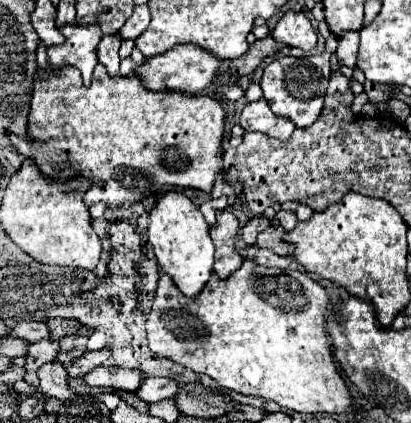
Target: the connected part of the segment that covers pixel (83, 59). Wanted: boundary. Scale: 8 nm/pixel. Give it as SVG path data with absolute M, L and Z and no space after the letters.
M67 23L61 25L59 31L65 35L65 43L59 47L49 47L49 65L51 67L61 67L61 65L75 65L81 75L85 85L91 83L93 67L97 65L97 45L103 39L99 35L99 27L83 27L81 23Z

